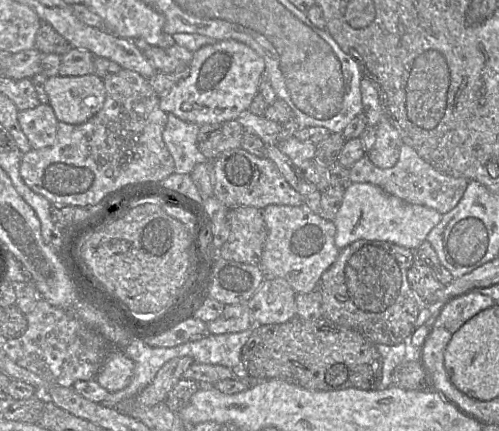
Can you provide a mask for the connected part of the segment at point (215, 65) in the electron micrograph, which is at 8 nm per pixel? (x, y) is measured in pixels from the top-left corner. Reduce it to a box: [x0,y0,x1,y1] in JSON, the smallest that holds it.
[159,40,264,125]

